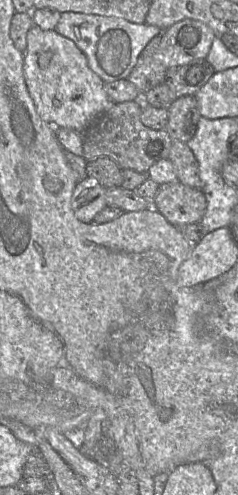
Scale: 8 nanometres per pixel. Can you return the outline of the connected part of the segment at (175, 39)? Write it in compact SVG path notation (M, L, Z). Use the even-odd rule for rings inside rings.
M184 19L163 30L160 51L168 68L208 56L215 32L198 20Z

